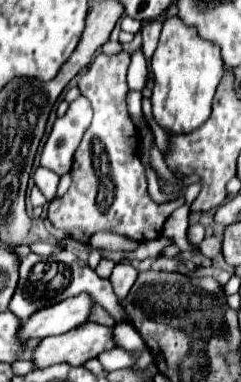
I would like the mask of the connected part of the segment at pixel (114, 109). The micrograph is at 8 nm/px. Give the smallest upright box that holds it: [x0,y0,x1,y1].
[49,50,177,242]

